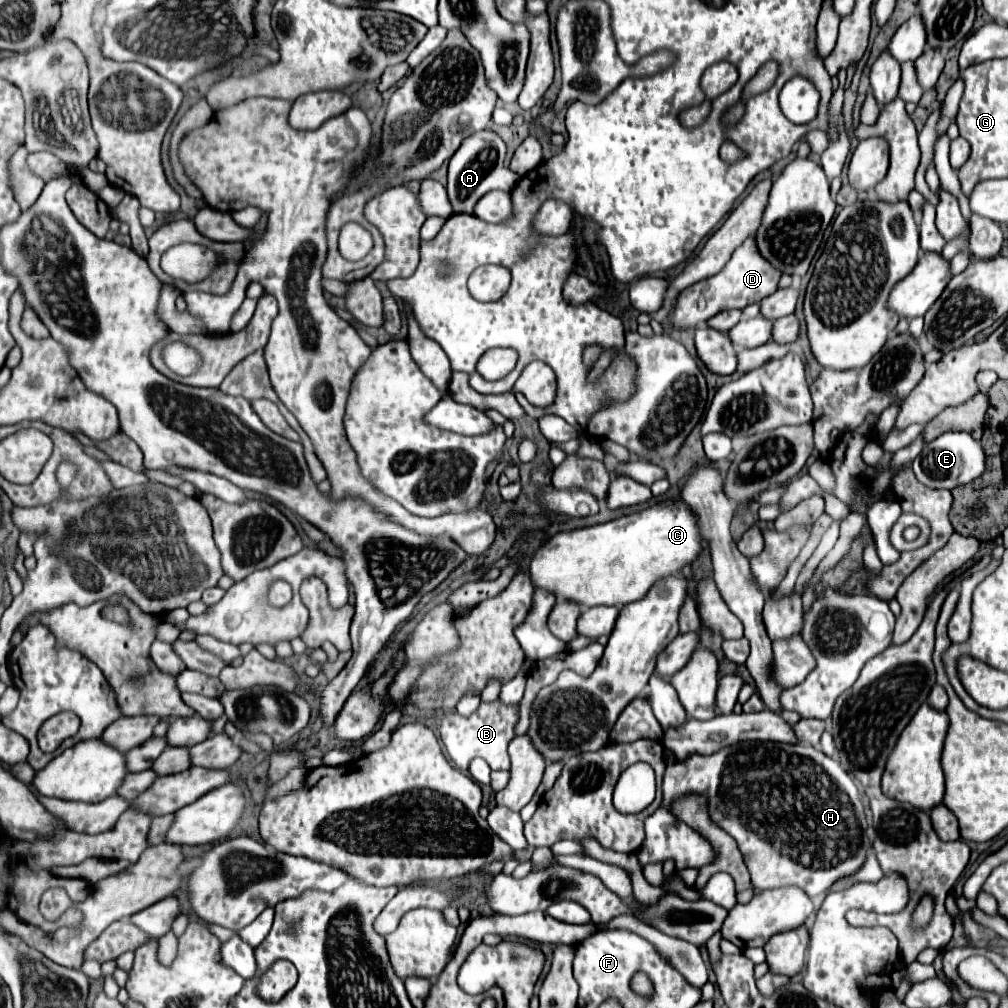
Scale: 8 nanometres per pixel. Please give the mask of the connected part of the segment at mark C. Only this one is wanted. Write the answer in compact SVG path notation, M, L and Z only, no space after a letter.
M660 502L642 512L616 518L606 524L578 528L572 532L558 532L544 546L540 546L530 562L530 578L538 588L554 590L558 598L568 598L580 602L580 606L626 606L630 602L642 600L648 590L662 578L674 576L684 566L690 566L702 556L704 536L700 532L700 520L696 512L684 502Z

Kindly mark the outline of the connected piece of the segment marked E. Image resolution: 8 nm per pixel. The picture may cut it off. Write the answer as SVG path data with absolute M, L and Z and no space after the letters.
M946 432L922 448L912 462L912 470L924 486L952 490L974 482L974 478L980 478L986 472L986 450L966 432Z

